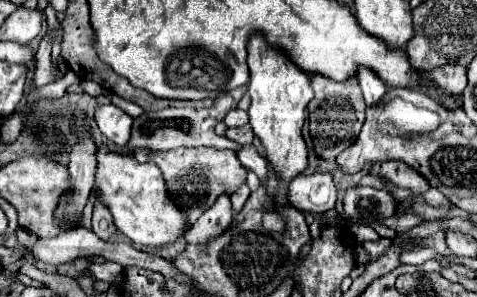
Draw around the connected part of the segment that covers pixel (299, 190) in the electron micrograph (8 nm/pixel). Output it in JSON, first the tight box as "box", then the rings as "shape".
{"box":[286,172,336,214],"shape":[[[316,172],[316,174],[300,174],[296,176],[288,190],[286,200],[290,206],[310,214],[322,214],[336,204],[336,184],[330,172]]]}

